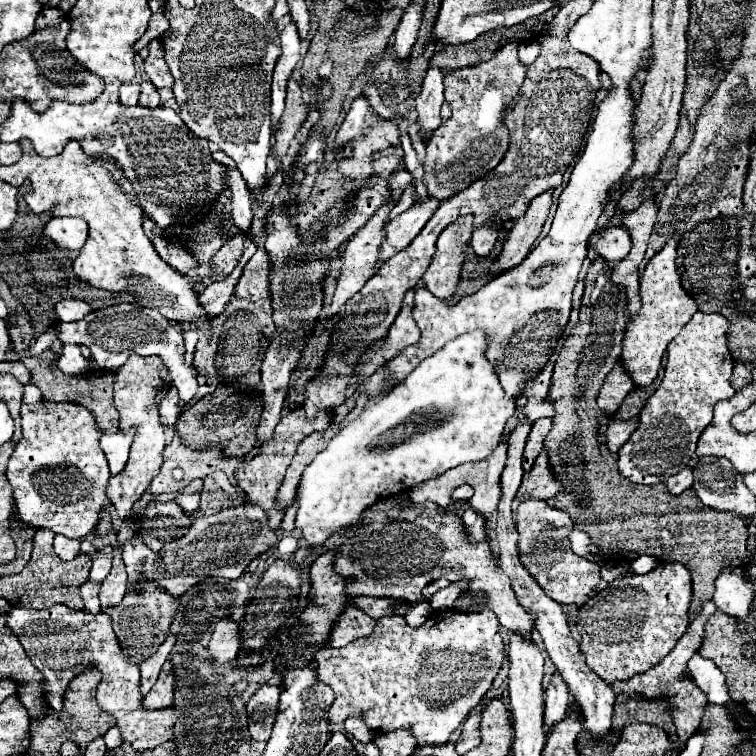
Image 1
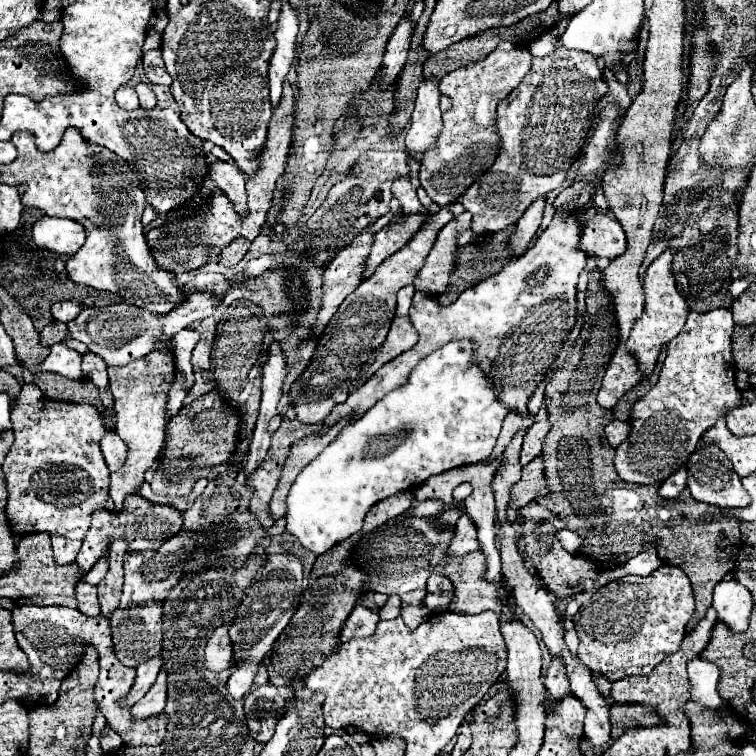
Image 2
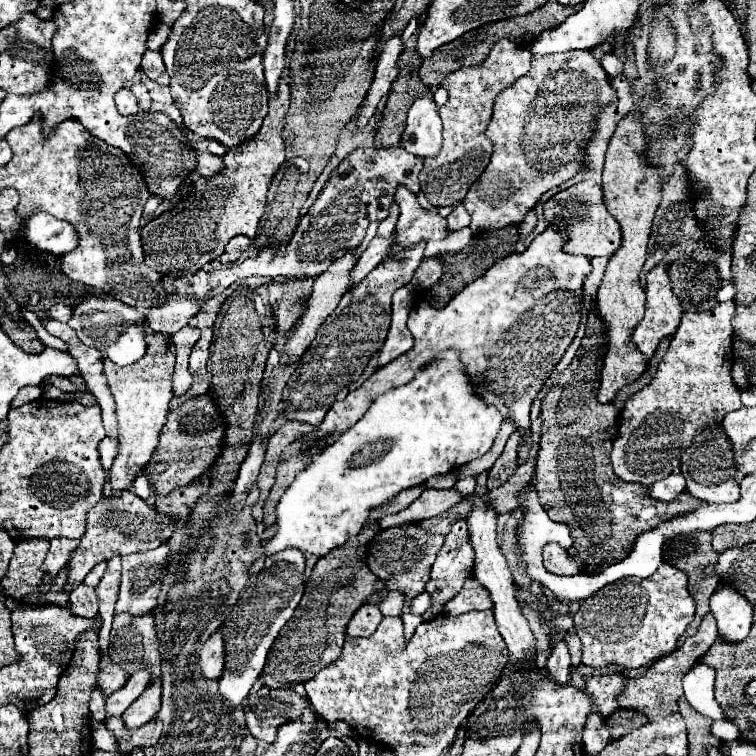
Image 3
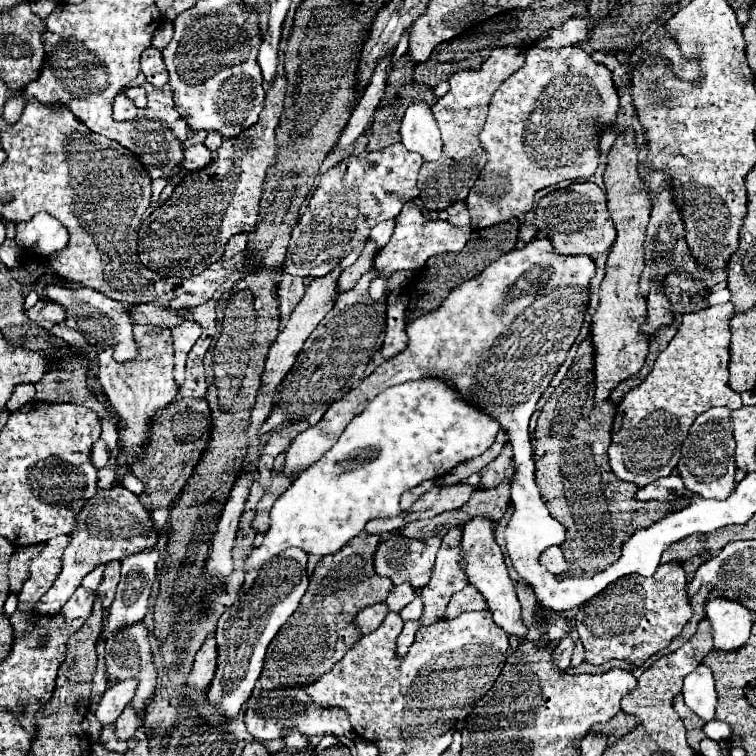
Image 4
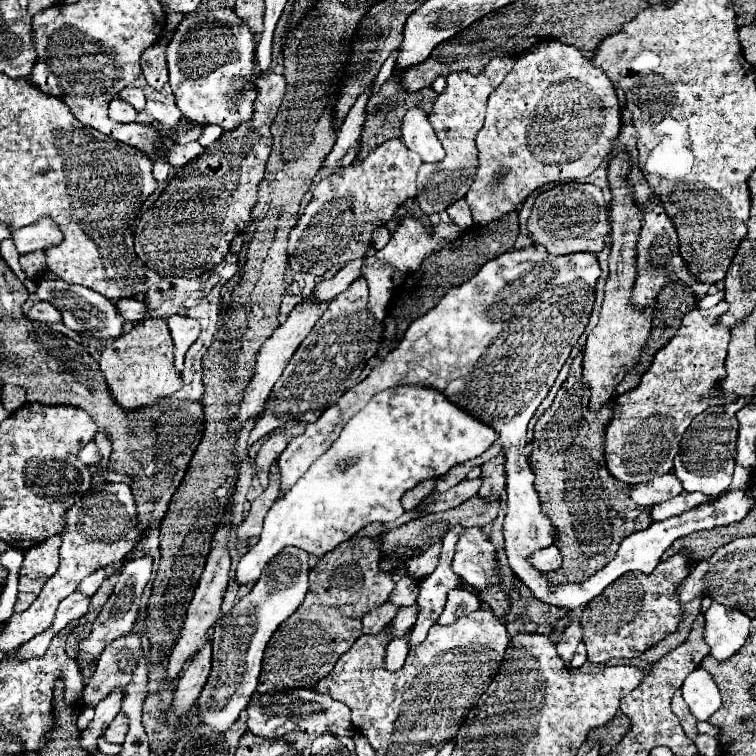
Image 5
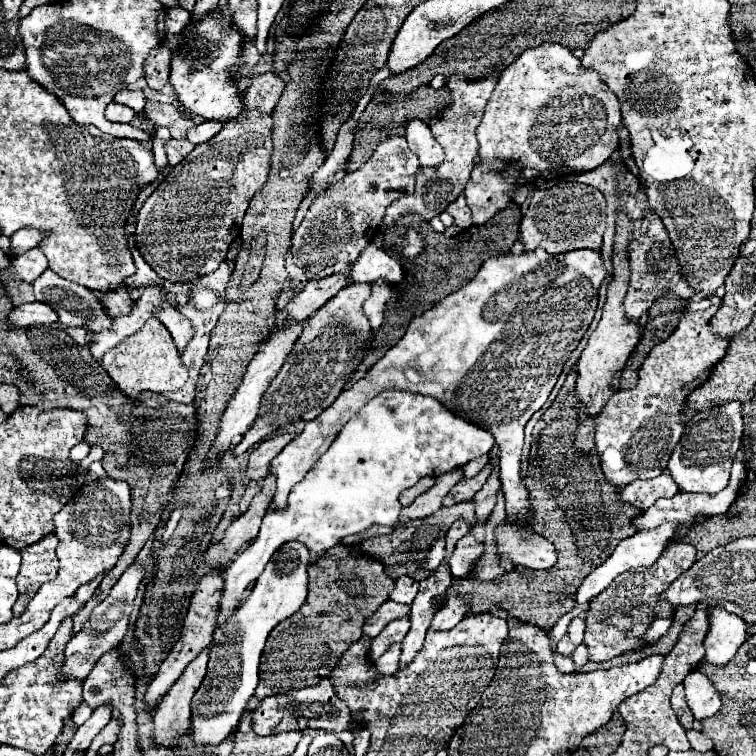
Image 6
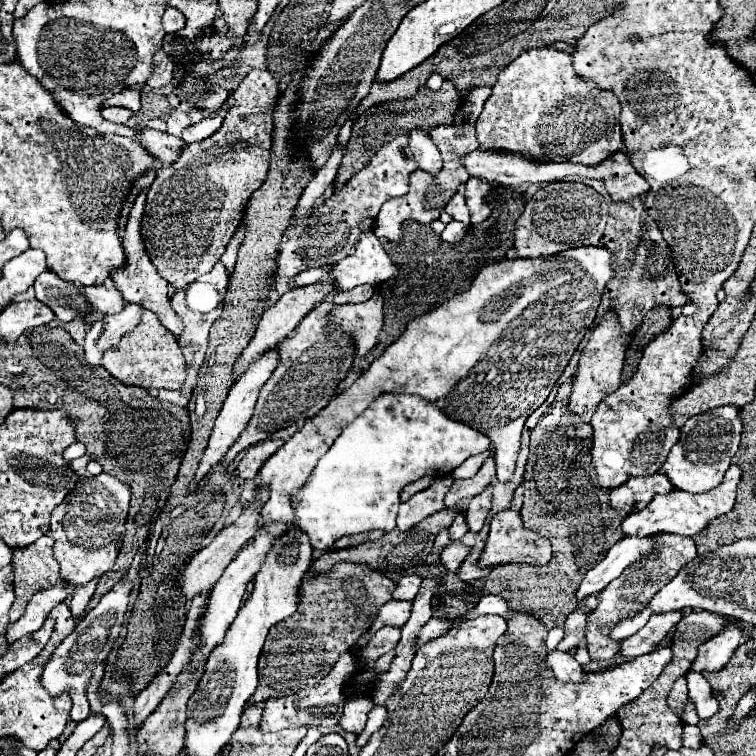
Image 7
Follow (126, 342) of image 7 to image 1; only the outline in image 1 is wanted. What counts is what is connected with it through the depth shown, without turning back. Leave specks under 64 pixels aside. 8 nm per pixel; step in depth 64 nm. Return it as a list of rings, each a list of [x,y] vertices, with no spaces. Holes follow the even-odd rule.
[[[158,356],[128,358],[128,362],[114,372],[114,404],[116,410],[120,412],[120,432],[134,430],[128,464],[120,474],[110,478],[106,490],[120,520],[128,518],[130,508],[140,500],[140,496],[150,486],[152,478],[158,474],[162,466],[162,450],[166,446],[166,434],[160,422],[160,402],[170,386],[172,380],[168,376],[168,368],[164,368],[164,362]]]

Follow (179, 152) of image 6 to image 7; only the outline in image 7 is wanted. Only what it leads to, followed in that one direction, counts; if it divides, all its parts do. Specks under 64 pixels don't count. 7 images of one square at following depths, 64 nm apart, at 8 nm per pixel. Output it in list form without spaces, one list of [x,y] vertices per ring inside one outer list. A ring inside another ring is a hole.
[[[144,128],[136,134],[136,140],[140,146],[146,146],[146,150],[150,152],[150,156],[154,156],[154,160],[158,160],[160,164],[172,164],[178,158],[178,152],[184,148],[184,140],[176,138],[168,132],[160,132],[160,130],[150,130]]]

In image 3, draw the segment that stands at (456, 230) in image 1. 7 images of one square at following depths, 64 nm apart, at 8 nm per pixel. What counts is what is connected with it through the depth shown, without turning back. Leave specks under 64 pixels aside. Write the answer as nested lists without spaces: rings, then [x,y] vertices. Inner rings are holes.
[[[458,204],[458,206],[454,206],[452,214],[446,220],[448,220],[448,228],[450,230],[460,230],[460,228],[470,224],[470,214],[466,212],[466,208],[462,204]],[[432,256],[432,258],[426,258],[420,266],[418,266],[418,270],[416,270],[416,274],[414,274],[414,284],[418,286],[418,288],[430,288],[430,286],[434,286],[438,280],[440,280],[440,276],[442,276],[442,264],[440,264],[440,258],[436,258],[436,256]]]

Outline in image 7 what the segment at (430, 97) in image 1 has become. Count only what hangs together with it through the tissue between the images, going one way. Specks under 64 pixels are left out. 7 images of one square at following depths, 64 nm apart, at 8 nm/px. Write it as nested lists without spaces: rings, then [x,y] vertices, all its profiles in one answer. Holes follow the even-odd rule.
[[[420,128],[412,130],[412,134],[408,138],[410,138],[410,150],[414,154],[414,160],[418,162],[418,168],[428,174],[440,172],[442,158],[440,158],[436,144],[432,142],[432,138],[428,134],[424,134]]]

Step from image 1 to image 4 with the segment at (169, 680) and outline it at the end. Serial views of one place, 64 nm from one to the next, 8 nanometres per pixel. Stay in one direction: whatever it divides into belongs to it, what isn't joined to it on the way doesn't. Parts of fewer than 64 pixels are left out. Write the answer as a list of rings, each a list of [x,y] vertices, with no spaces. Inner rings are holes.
[[[126,706],[124,712],[118,716],[118,720],[114,722],[114,734],[118,736],[118,740],[128,740],[140,724],[144,724],[144,722],[140,722],[136,718],[134,710],[130,706]]]

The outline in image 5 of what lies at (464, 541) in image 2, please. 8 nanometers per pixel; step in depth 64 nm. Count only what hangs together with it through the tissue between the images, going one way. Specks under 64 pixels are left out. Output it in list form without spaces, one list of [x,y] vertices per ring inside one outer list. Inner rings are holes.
[[[462,526],[450,528],[450,532],[442,540],[444,548],[440,554],[440,564],[436,566],[436,570],[430,576],[426,576],[420,582],[420,594],[418,594],[418,608],[420,610],[418,610],[418,620],[416,620],[412,634],[410,634],[410,642],[408,642],[410,648],[416,648],[416,644],[422,644],[430,626],[436,622],[436,618],[440,616],[440,612],[446,604],[446,594],[462,582],[450,568],[460,532],[464,532]]]

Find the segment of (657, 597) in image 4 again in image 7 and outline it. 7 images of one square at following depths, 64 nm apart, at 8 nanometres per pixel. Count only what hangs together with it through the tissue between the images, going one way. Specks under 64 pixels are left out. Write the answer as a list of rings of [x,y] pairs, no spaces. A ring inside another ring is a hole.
[[[656,534],[656,552],[652,556],[644,556],[644,560],[630,564],[622,576],[612,580],[602,592],[600,592],[600,604],[596,610],[588,614],[588,628],[586,628],[586,642],[588,642],[588,652],[592,660],[610,660],[618,652],[618,642],[612,640],[610,628],[628,614],[636,614],[644,608],[644,604],[650,602],[650,598],[664,586],[672,576],[678,574],[678,570],[696,558],[696,544],[692,536],[672,536],[672,534]]]

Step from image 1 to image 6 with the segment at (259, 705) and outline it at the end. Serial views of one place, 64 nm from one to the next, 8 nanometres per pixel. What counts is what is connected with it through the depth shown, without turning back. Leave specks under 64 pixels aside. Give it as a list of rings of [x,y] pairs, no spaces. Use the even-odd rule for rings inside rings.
[[[324,678],[316,686],[296,690],[292,694],[278,694],[264,698],[252,714],[254,732],[260,736],[278,734],[286,730],[306,730],[306,728],[324,728],[324,730],[348,730],[350,728],[350,710],[340,700],[332,688],[332,680]]]

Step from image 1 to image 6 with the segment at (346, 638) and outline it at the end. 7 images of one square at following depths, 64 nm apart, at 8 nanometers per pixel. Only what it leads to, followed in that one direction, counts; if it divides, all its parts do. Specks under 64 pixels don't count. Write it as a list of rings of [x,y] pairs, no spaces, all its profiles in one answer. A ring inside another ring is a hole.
[[[386,602],[386,604],[382,604],[370,618],[368,618],[368,622],[364,624],[364,634],[366,636],[370,636],[370,638],[374,638],[388,622],[392,622],[392,620],[398,620],[398,618],[404,618],[404,616],[408,616],[408,612],[410,612],[410,608],[406,606],[406,604],[396,604],[396,602]]]

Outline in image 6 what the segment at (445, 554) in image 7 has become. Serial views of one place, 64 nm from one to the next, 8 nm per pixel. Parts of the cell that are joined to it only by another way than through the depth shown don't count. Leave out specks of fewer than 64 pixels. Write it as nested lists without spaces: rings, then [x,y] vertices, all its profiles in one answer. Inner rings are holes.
[[[470,534],[460,538],[456,548],[450,554],[450,572],[458,578],[466,578],[474,566],[474,560],[484,552],[482,542],[474,540]]]

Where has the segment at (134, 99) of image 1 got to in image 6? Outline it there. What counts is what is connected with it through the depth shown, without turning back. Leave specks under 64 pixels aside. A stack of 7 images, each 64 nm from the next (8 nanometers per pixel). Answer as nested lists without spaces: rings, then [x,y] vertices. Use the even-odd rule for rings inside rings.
[[[110,102],[110,104],[106,106],[106,118],[108,118],[110,122],[132,122],[134,112],[132,112],[132,108],[126,108],[126,106],[122,106],[122,104]]]

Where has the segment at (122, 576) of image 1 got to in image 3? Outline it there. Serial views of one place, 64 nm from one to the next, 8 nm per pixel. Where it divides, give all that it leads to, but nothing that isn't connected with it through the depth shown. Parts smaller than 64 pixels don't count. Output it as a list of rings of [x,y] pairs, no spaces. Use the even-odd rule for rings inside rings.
[[[112,558],[108,562],[108,568],[96,586],[98,594],[98,606],[100,606],[100,616],[102,616],[102,628],[98,632],[98,644],[100,644],[100,654],[106,652],[108,648],[108,634],[114,618],[114,604],[118,598],[118,588],[120,588],[120,558]]]

